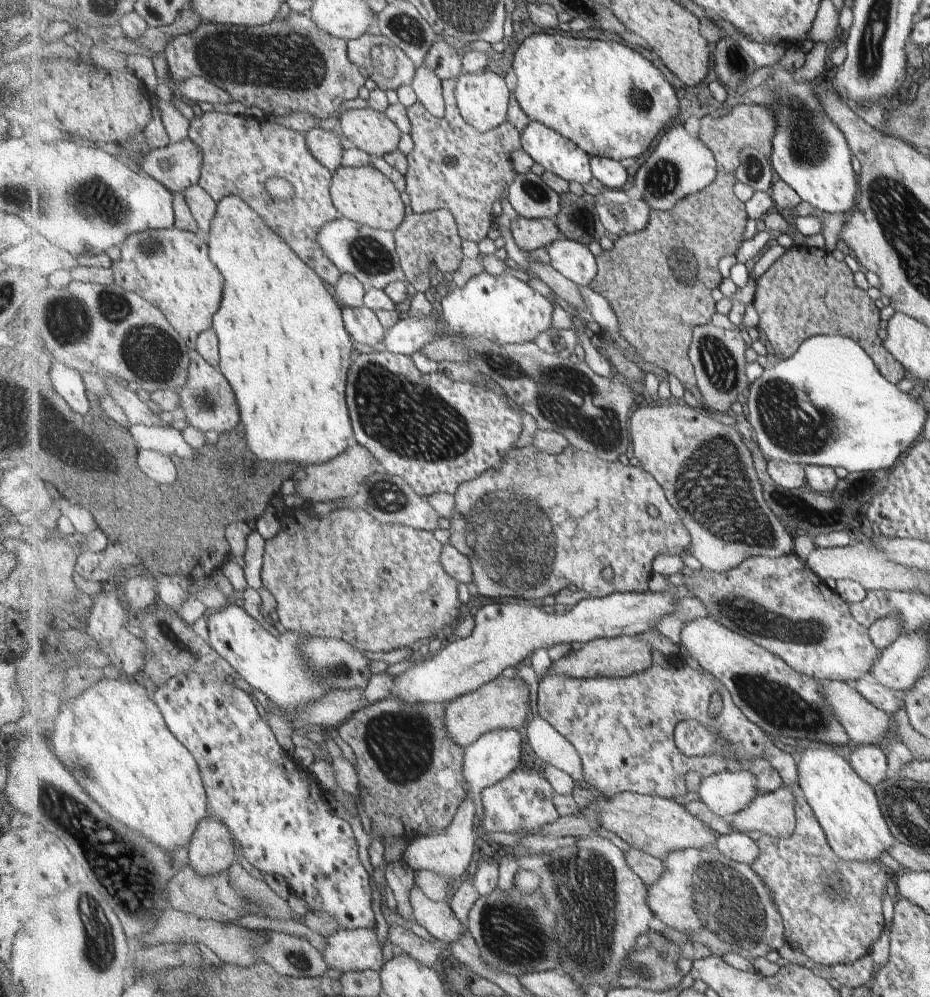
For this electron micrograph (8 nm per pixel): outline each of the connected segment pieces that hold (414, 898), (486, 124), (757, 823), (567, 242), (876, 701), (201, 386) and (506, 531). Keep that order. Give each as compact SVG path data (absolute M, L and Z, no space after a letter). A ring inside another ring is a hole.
M413 885L410 890L410 904L417 923L437 940L451 945L463 936L465 928L459 922L460 918L452 909L451 903L431 900L421 888Z
M485 70L479 74L461 74L455 88L457 104L465 120L482 133L489 132L508 120L508 110L513 92L504 76Z
M800 784L796 786L798 789L794 789L793 786L781 786L775 792L759 795L749 808L745 808L730 818L731 826L737 830L737 833L750 834L759 830L772 837L789 838L793 836L797 826L796 806Z
M560 238L547 247L550 263L569 280L578 285L591 287L597 278L599 268L597 257L589 246L576 240Z
M870 678L854 681L852 684L875 708L879 708L888 715L898 713L899 710L903 709L904 693L885 688L881 682Z
M190 349L189 354L191 366L187 386L177 390L180 397L179 411L184 411L183 417L187 424L197 430L203 432L214 430L219 433L233 430L241 422L241 408L239 408L232 384L225 378L224 373L209 364L209 361L205 360L197 349Z
M527 445L525 448L513 448L509 451L505 462L499 470L487 470L483 476L464 482L457 490L455 496L455 510L452 512L451 519L451 543L469 557L473 562L473 572L476 576L476 587L481 594L493 597L493 600L532 600L539 602L543 596L557 596L557 592L565 592L569 584L573 584L585 596L606 597L615 594L615 592L647 592L649 590L649 580L654 570L654 562L661 554L674 554L684 558L689 552L691 546L691 534L685 528L679 512L669 502L666 492L655 480L653 474L649 474L641 466L635 467L628 464L624 459L615 462L601 460L595 453L583 451L569 445L569 448L561 454L551 455L543 452L541 448L535 445ZM605 568L612 568L613 578L611 582L603 578Z

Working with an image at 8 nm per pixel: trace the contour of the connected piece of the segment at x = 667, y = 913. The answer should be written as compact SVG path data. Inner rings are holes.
M696 848L671 852L664 862L667 868L661 880L649 886L647 904L666 926L698 939L708 946L713 954L735 952L750 962L761 960L761 956L767 956L771 950L778 951L785 946L787 940L784 920L775 904L773 892L750 864L725 857L719 848L717 852Z

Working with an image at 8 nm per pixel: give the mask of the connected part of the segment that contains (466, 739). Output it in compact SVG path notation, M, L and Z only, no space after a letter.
M499 675L493 682L488 682L475 692L464 694L449 703L445 712L447 734L453 738L453 742L466 747L473 746L479 738L493 730L521 728L525 726L525 718L529 718L531 699L531 688L522 678L515 676L508 679Z

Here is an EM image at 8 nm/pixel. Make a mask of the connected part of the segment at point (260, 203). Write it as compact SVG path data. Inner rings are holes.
M210 111L195 117L189 137L203 152L200 184L217 202L225 196L241 196L275 234L281 234L321 278L336 287L342 272L319 244L319 232L327 222L341 217L332 199L334 173L309 150L305 133L264 118L256 119ZM281 176L295 186L293 196L281 200L267 192L267 180Z

